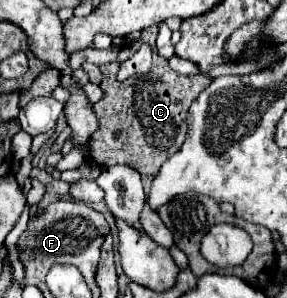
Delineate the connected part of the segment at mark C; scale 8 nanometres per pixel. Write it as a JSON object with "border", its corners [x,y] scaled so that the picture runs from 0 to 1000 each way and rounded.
{"border":[[[530,154],[537,215],[516,248],[453,255],[432,275],[404,268],[404,235],[390,215],[355,221],[362,268],[348,282],[362,322],[348,342],[321,349],[341,396],[341,436],[307,470],[307,517],[341,557],[432,550],[481,570],[495,591],[544,591],[557,557],[613,517],[655,443],[648,383],[662,349],[732,289],[732,262],[704,248],[634,255],[592,235],[585,201],[551,181]]]}

